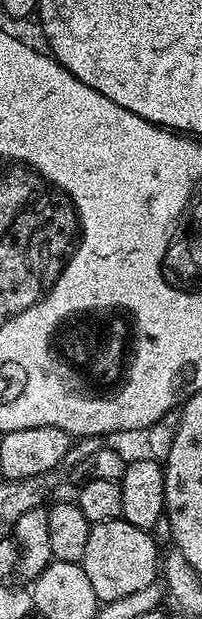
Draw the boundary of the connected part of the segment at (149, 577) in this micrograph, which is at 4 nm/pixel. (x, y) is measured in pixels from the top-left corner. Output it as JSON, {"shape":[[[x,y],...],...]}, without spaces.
{"shape":[[[121,517],[91,525],[81,566],[100,601],[108,603],[117,601],[117,597],[129,597],[129,593],[137,593],[137,589],[156,582],[161,571],[161,550],[153,536],[151,531],[137,529],[137,525],[129,525],[129,521]]]}

